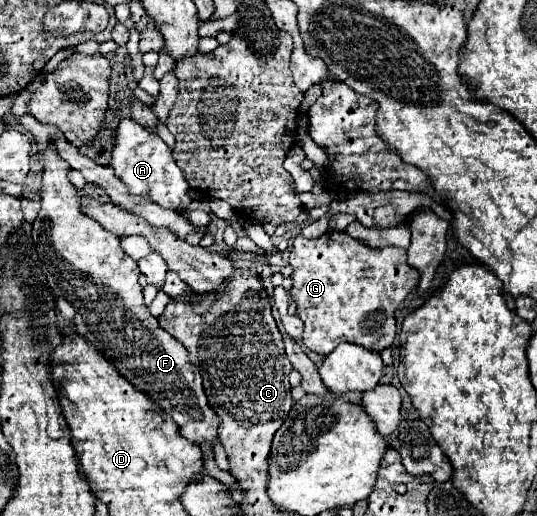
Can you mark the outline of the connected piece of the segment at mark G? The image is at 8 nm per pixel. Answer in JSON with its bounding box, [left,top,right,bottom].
[288,231,418,355]

